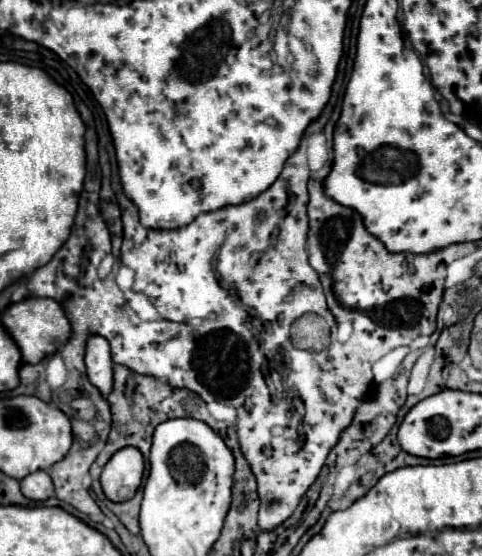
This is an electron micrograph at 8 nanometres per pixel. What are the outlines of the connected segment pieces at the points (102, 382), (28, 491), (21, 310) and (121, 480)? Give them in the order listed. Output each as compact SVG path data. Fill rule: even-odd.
M95 335L89 339L85 365L87 365L87 377L95 387L99 387L103 399L107 399L113 387L113 361L109 353L109 343L103 337Z
M37 471L37 473L27 475L21 481L21 491L27 499L45 501L45 499L53 497L53 481L45 471Z
M27 297L19 303L9 305L1 315L1 323L9 333L9 337L15 341L15 345L19 347L23 363L39 363L51 357L71 339L71 323L63 307L59 307L55 299L47 297Z
M135 447L119 449L103 467L101 487L109 501L123 503L129 501L141 485L143 479L143 455Z

